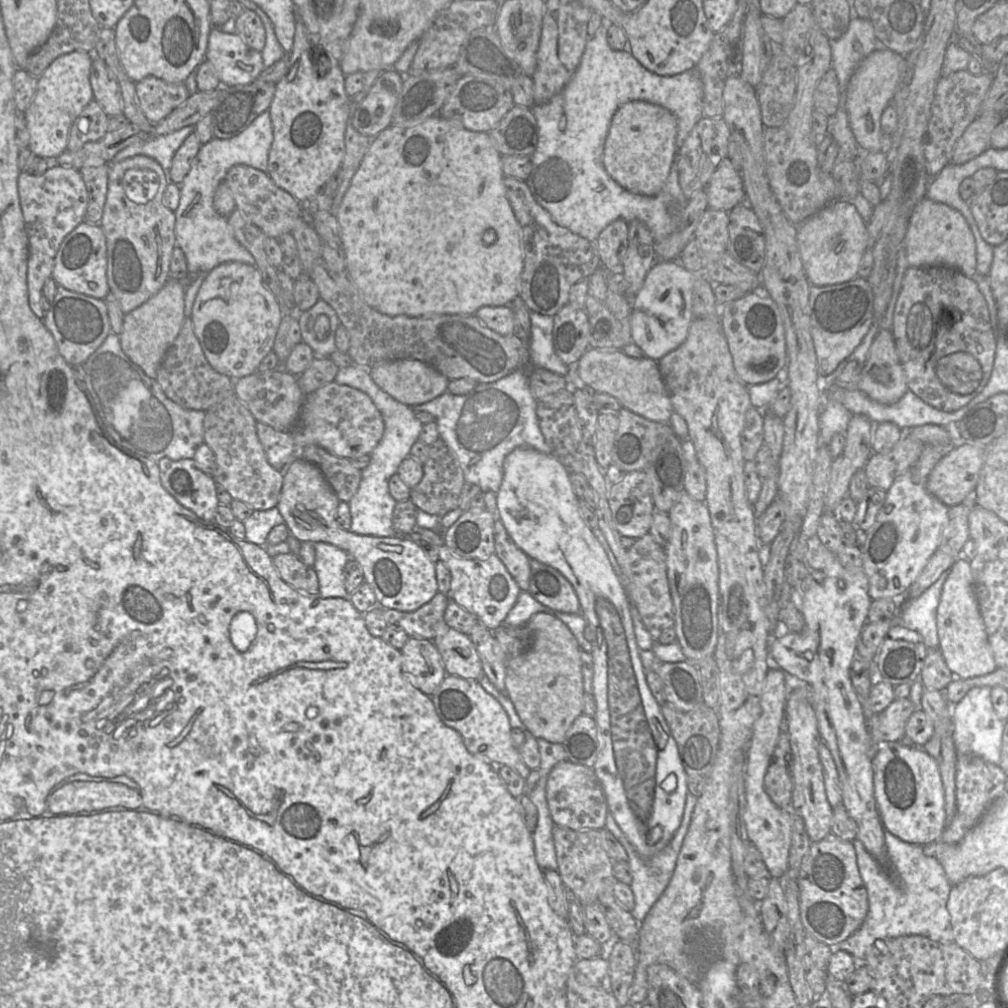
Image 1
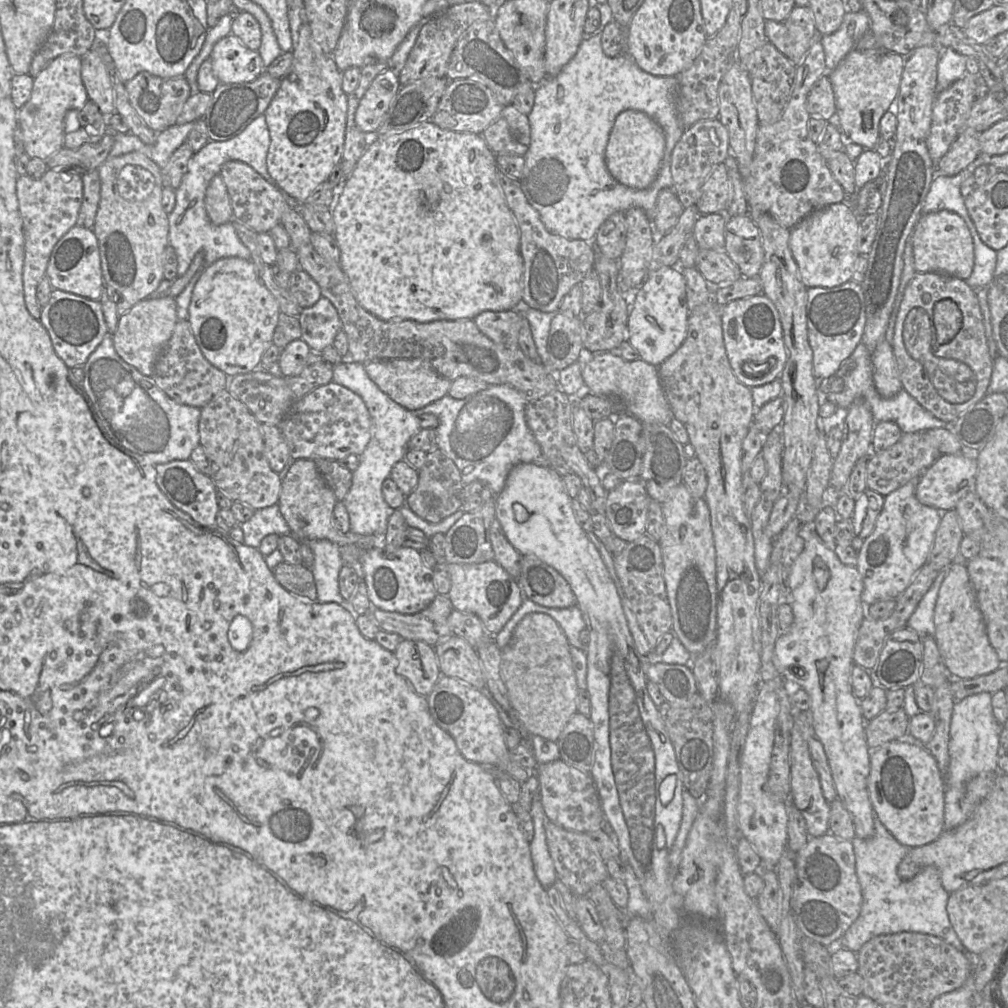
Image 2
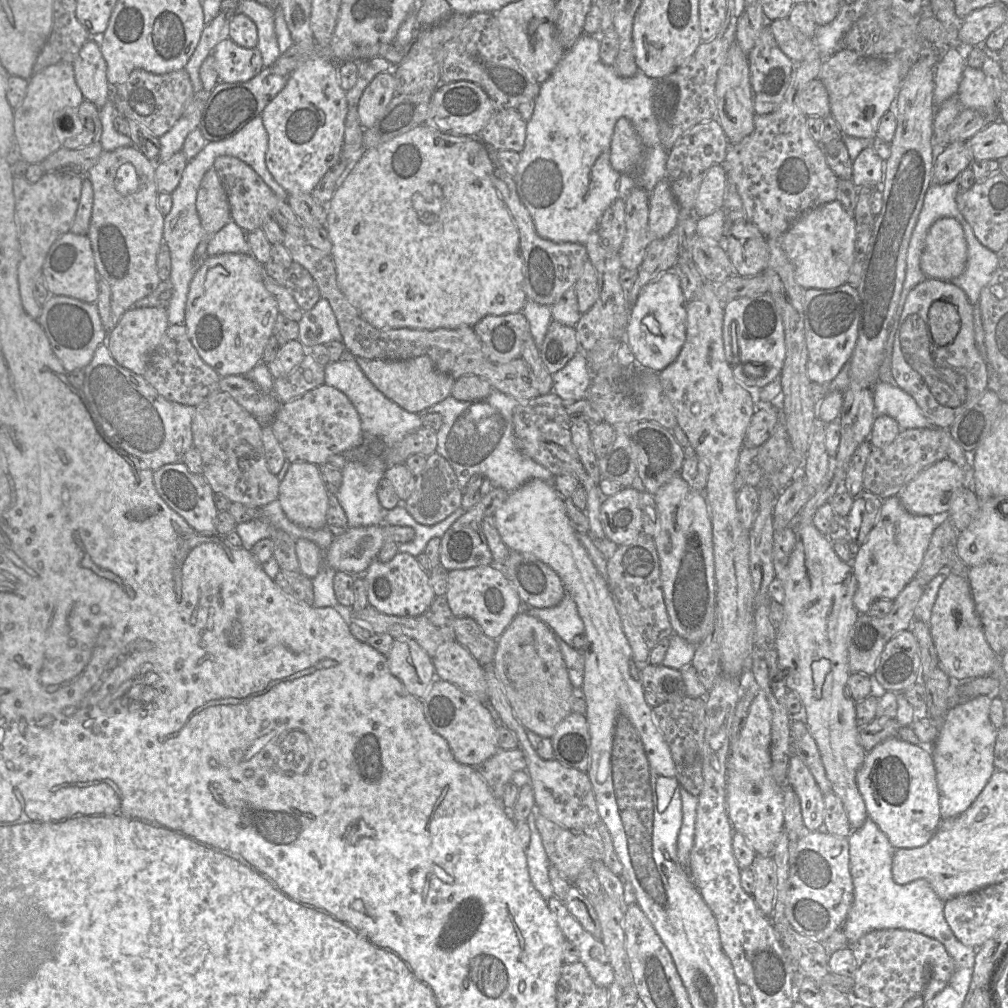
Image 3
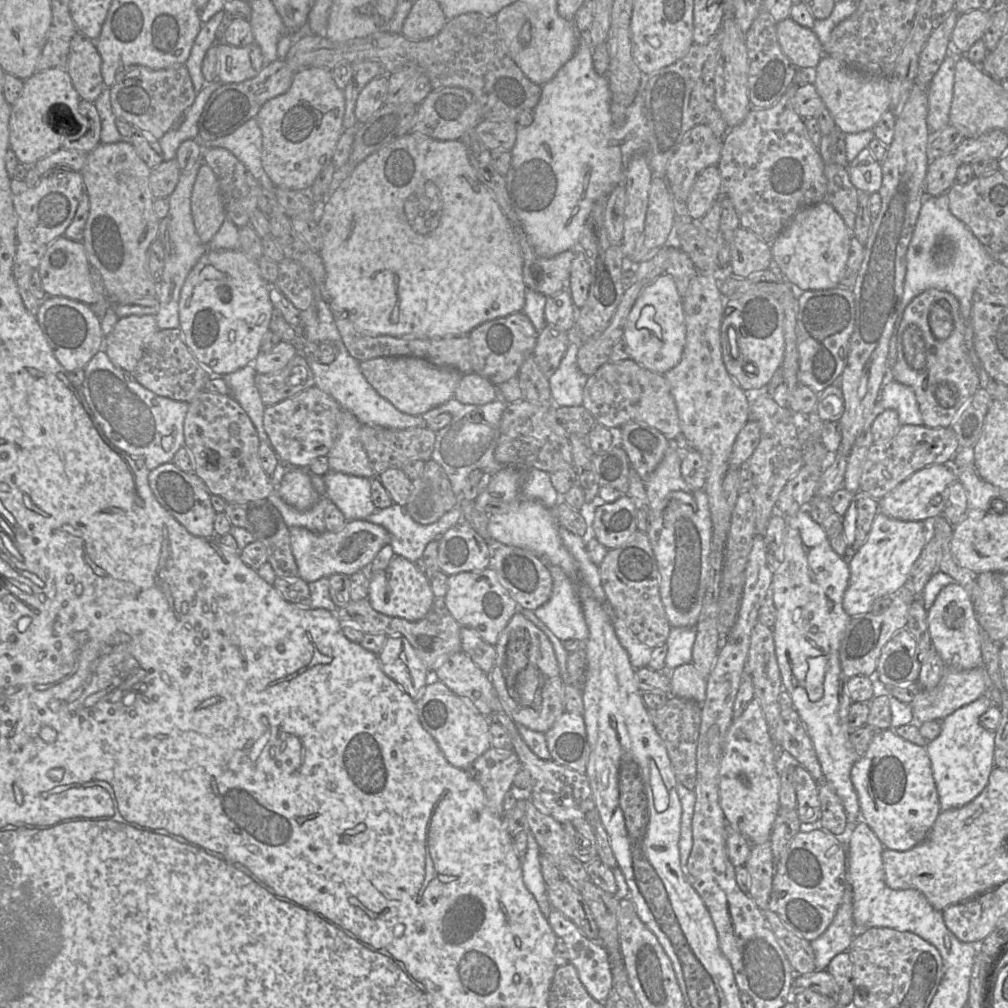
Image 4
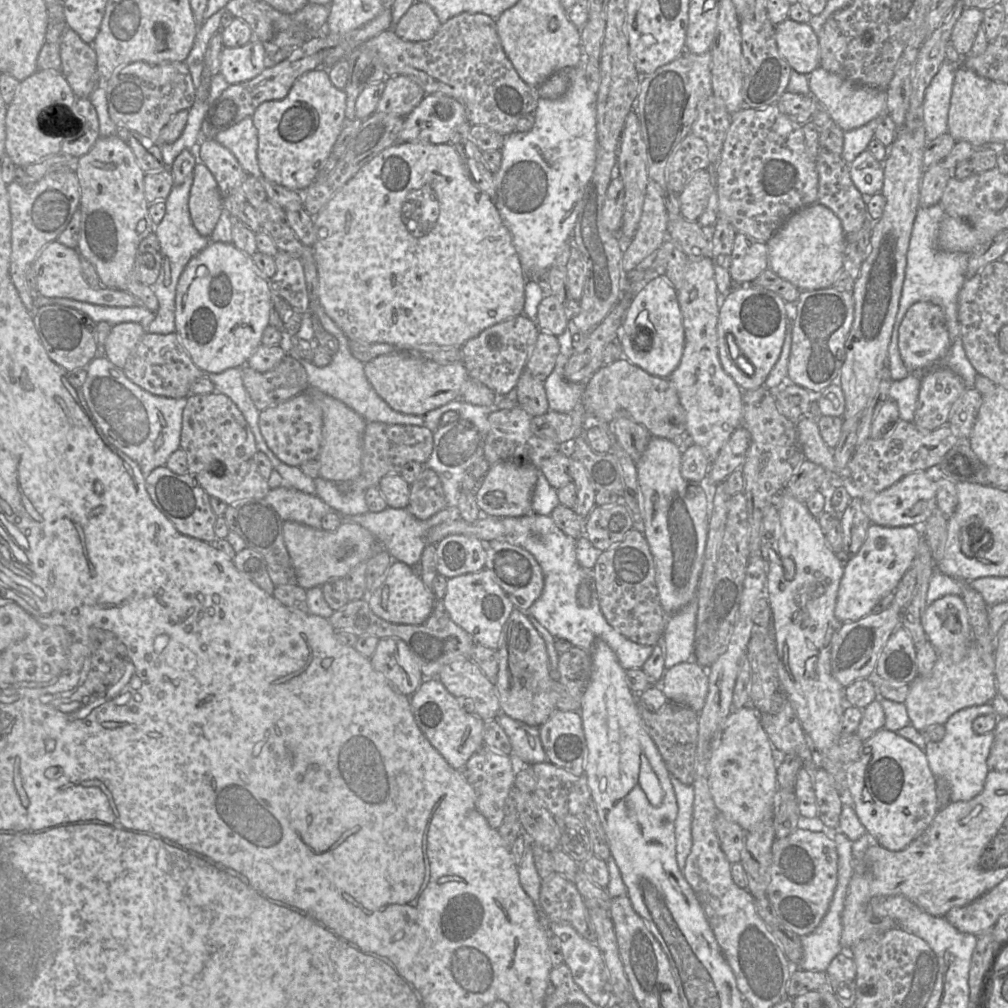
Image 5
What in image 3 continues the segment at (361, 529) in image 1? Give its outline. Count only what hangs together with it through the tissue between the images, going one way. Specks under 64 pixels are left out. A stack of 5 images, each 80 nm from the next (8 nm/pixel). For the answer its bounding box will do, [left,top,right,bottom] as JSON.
[325,354,422,527]

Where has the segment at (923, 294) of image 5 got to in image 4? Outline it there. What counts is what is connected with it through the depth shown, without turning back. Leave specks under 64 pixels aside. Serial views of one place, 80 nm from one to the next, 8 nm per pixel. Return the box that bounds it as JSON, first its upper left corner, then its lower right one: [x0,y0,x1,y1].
[887,193,995,388]

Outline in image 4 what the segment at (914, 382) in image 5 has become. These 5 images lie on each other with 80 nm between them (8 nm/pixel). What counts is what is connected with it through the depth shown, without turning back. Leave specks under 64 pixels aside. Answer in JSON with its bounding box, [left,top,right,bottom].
[877,380,923,425]

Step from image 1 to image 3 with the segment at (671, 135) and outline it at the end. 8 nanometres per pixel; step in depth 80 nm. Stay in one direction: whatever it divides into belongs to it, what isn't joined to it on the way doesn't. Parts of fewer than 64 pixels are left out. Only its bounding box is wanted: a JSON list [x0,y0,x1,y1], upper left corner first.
[610,117,643,174]

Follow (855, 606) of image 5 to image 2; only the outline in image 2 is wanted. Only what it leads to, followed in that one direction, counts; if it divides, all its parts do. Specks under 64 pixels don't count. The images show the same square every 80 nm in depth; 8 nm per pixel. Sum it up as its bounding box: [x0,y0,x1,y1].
[856,478,946,606]

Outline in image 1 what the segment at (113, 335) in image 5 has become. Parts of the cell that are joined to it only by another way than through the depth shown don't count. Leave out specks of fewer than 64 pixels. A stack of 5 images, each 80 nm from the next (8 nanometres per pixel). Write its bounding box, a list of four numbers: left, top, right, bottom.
[119,278,186,379]

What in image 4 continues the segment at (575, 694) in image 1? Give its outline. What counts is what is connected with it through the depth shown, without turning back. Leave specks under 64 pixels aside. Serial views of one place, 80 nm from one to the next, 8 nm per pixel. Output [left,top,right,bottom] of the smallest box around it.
[490,611,564,733]

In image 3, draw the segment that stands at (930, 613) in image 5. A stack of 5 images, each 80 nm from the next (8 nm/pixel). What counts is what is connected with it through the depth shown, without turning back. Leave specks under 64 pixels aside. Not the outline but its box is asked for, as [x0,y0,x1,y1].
[929,572,1001,681]

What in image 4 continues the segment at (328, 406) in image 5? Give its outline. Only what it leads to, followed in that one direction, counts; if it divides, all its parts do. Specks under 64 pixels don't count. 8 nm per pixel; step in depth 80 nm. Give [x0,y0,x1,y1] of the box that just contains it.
[326,409,376,478]

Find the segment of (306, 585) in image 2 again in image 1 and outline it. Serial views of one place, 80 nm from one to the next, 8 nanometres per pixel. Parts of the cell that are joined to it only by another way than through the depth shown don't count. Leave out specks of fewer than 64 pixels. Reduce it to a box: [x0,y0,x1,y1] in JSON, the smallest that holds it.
[273,552,320,595]

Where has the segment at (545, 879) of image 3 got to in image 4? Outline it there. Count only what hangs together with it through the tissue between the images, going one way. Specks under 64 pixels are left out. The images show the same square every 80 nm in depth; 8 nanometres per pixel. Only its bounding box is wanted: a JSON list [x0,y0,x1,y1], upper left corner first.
[521,829,552,918]

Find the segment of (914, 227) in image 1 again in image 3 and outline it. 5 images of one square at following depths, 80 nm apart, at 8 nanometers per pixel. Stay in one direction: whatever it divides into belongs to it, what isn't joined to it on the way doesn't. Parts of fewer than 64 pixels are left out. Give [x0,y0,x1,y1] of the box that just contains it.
[920,218,967,281]

